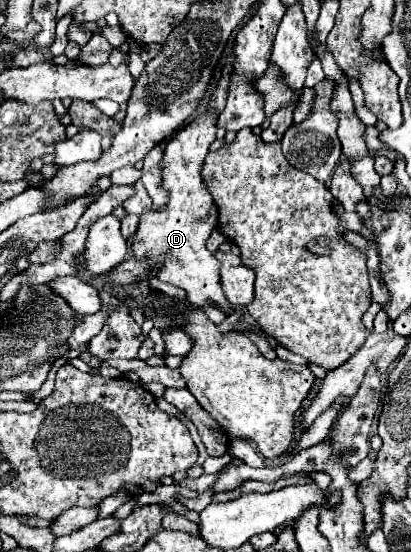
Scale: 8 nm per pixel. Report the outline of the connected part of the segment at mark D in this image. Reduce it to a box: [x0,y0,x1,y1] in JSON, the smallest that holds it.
[132,115,232,309]

